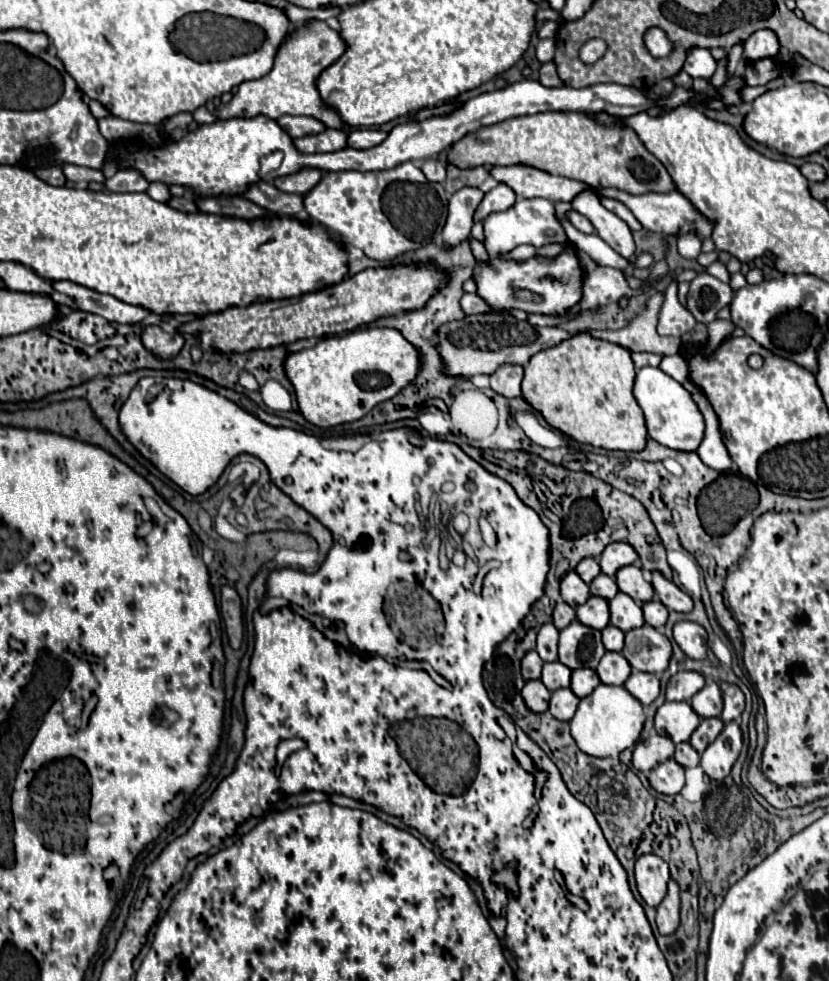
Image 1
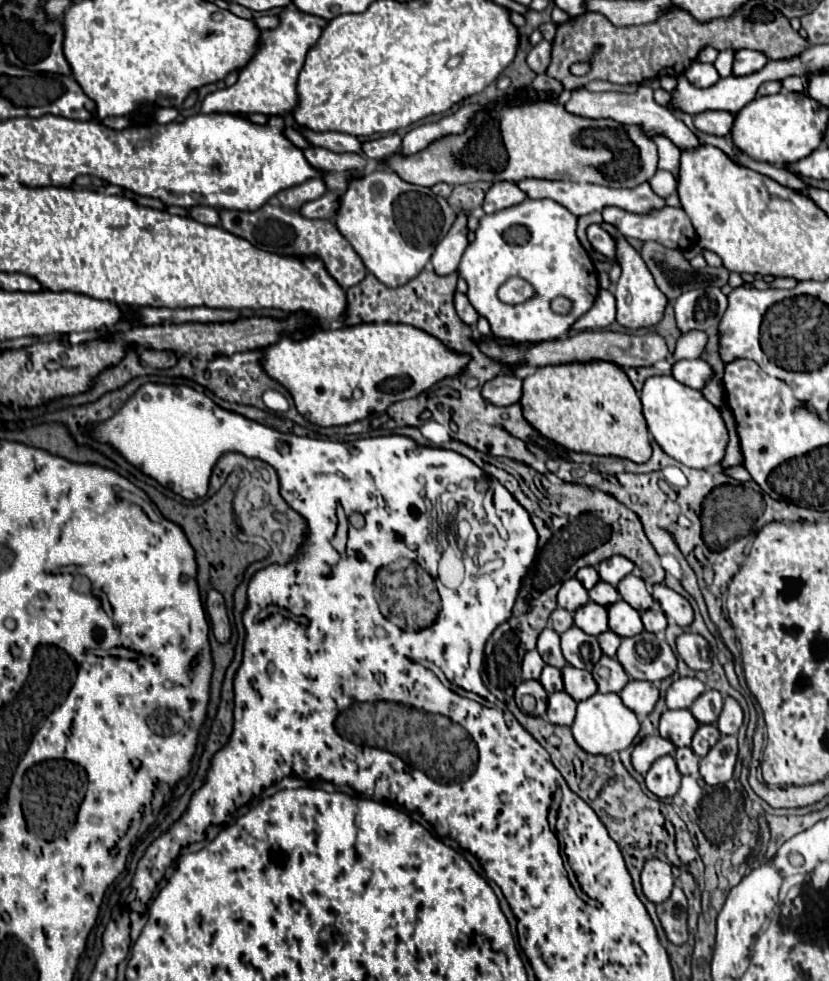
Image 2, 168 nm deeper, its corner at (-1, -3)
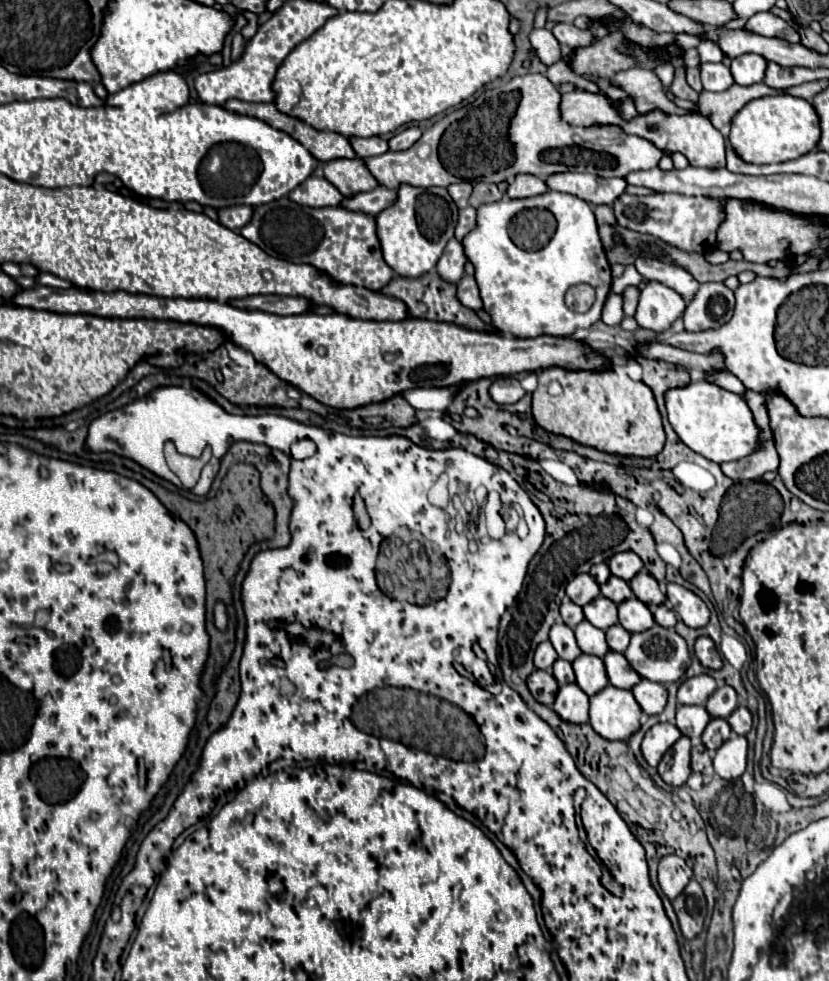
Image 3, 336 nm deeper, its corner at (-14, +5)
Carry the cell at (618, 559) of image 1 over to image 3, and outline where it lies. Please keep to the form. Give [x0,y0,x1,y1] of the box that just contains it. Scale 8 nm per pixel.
[608,552,642,580]

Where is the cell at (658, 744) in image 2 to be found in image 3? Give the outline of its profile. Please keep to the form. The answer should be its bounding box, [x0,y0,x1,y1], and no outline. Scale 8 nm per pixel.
[642,722,680,766]

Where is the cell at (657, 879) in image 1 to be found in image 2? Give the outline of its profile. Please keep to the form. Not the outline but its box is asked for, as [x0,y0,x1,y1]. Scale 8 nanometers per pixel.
[641,858,673,904]

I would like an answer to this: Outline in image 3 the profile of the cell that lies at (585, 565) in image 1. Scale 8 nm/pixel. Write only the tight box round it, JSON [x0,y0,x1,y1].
[590,564,610,584]

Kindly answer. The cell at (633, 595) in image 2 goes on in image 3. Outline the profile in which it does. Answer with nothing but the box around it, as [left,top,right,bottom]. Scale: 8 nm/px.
[630,572,666,606]

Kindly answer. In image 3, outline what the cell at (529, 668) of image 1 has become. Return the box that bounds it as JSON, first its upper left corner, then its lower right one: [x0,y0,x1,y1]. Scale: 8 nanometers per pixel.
[533,640,558,672]

